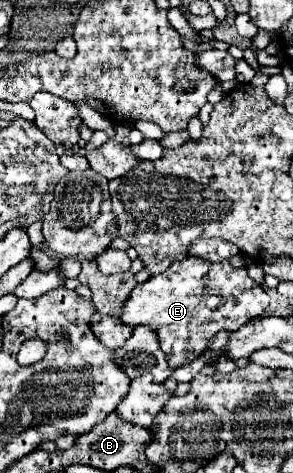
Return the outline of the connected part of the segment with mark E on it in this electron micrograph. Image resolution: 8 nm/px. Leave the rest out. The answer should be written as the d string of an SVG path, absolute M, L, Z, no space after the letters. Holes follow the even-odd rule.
M185 257L183 261L177 261L175 265L171 265L167 271L153 275L149 281L137 285L131 291L131 297L127 299L127 305L123 305L123 317L121 321L125 325L137 327L137 325L149 325L151 329L155 329L155 333L161 339L161 349L169 355L171 365L187 365L189 361L197 359L199 355L203 355L209 349L211 339L219 333L219 331L237 331L241 329L241 325L249 323L251 319L257 319L263 315L263 311L269 305L269 295L263 291L263 287L259 283L255 283L249 275L247 269L235 269L229 265L229 261L221 261L221 263L209 263L197 257ZM211 295L221 297L225 303L219 311L211 311L207 307L207 299Z

